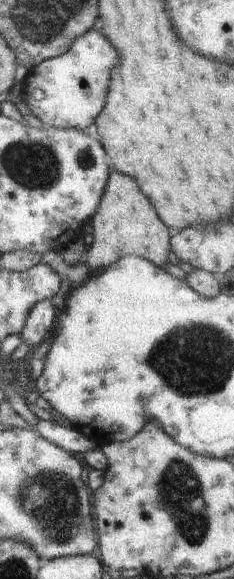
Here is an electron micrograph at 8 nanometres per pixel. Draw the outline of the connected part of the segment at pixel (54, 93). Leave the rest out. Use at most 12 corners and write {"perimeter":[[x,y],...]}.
{"perimeter":[[97,23],[29,69],[24,112],[86,129],[122,63]]}

